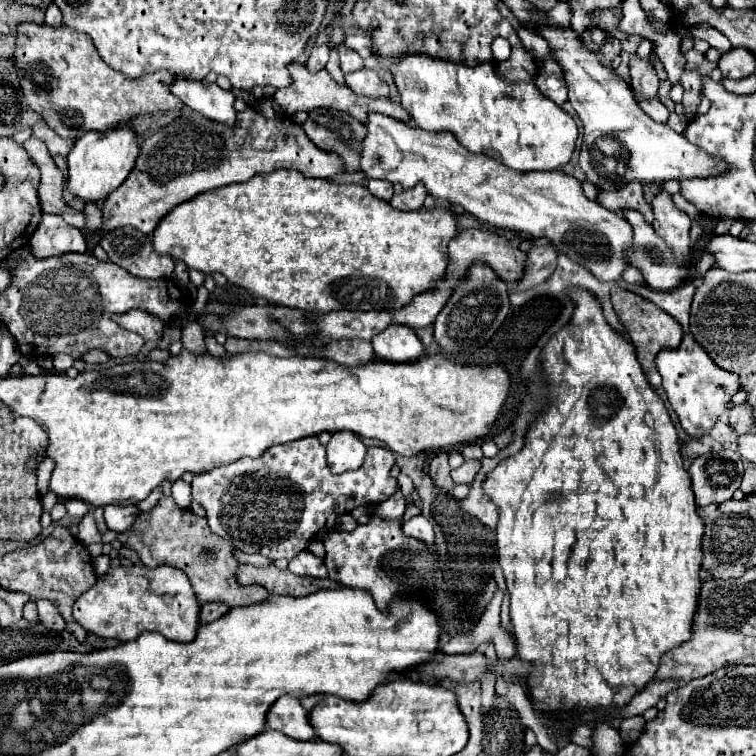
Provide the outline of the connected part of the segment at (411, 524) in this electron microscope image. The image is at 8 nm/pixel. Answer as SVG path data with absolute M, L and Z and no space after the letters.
M417 515L409 521L403 523L403 533L407 537L415 537L419 541L423 541L427 547L433 547L435 545L435 531L431 527L431 521L425 519L423 515Z

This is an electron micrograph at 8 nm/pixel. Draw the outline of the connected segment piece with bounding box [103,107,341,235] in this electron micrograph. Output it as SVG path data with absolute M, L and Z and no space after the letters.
M247 107L237 113L237 121L231 127L211 121L191 109L183 109L169 125L145 137L133 171L119 189L109 193L103 201L103 229L109 231L121 225L133 225L145 235L151 235L173 207L199 193L243 183L257 173L271 173L277 169L295 169L305 177L327 179L341 173L341 161L331 153L321 153L291 117L277 115L267 119L257 109Z

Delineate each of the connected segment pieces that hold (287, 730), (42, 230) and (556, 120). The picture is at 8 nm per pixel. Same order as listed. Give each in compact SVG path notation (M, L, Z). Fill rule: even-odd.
M281 697L275 701L267 717L267 727L283 731L287 737L297 741L313 741L317 733L311 729L309 711L295 697Z
M45 215L29 241L33 257L57 257L63 253L85 253L87 243L79 229L69 227L57 215Z
M425 53L405 55L391 67L401 105L425 131L451 131L471 153L497 157L515 171L553 171L563 167L575 149L577 125L553 101L543 97L531 83L507 83L499 79L491 61L477 67L451 63ZM513 89L513 95L507 93Z

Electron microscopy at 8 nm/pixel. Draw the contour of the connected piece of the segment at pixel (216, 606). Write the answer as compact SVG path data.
M203 603L199 619L201 619L201 623L211 623L211 621L219 619L221 615L225 615L227 611L229 611L229 607L223 603Z

